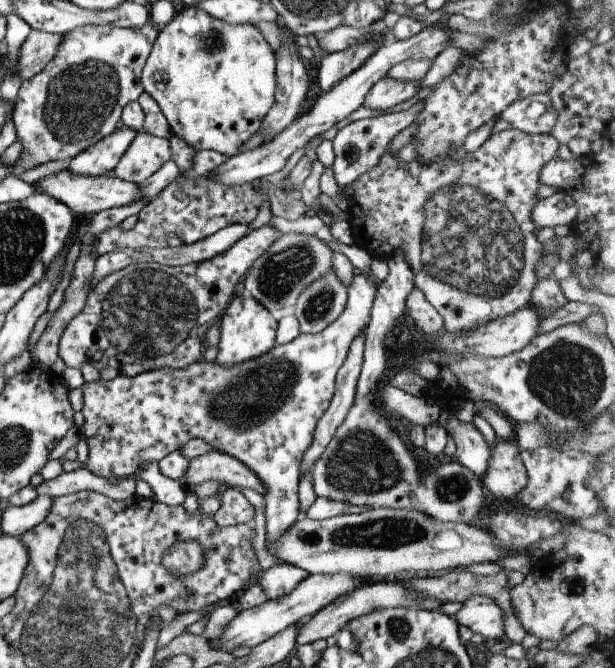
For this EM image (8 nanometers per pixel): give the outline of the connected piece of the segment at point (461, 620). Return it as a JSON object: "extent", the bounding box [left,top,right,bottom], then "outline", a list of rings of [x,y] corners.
{"extent":[454,594,508,646],"outline":[[[484,594],[472,595],[466,602],[462,602],[454,617],[459,626],[470,628],[474,634],[480,634],[484,639],[495,640],[500,646],[502,636],[508,634],[504,630],[500,606]]]}

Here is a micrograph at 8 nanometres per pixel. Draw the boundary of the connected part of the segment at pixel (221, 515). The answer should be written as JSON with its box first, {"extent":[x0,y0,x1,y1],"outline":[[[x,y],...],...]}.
{"extent":[213,487,254,527],"outline":[[[233,487],[223,488],[219,493],[221,506],[213,515],[216,524],[231,527],[239,524],[254,523],[254,506],[245,498],[242,490]]]}

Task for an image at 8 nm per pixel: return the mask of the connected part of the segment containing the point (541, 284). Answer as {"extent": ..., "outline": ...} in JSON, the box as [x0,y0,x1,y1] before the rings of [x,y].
{"extent":[531,278,568,316],"outline":[[[555,278],[540,279],[534,286],[531,303],[537,308],[540,316],[551,316],[557,314],[560,308],[568,302],[562,292],[559,281]]]}

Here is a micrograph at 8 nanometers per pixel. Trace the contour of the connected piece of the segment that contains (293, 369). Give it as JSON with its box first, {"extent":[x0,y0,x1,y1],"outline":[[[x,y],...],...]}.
{"extent":[80,273,377,542],"outline":[[[363,273],[360,276],[354,276],[347,288],[347,304],[345,310],[334,320],[325,330],[314,335],[310,333],[300,333],[300,335],[288,344],[276,344],[273,350],[270,350],[266,355],[260,356],[258,359],[247,361],[246,363],[232,366],[222,367],[215,362],[207,363],[203,358],[195,364],[190,364],[186,369],[172,369],[160,368],[158,370],[152,369],[142,372],[134,378],[128,378],[125,374],[120,374],[114,380],[96,380],[89,382],[86,380],[85,384],[81,387],[83,393],[83,406],[81,414],[83,415],[83,424],[80,428],[81,437],[86,440],[89,445],[90,455],[89,462],[84,465],[85,468],[92,472],[95,476],[104,477],[106,479],[114,477],[117,479],[126,479],[137,475],[138,470],[144,465],[151,462],[159,462],[164,456],[167,456],[173,451],[180,450],[183,445],[186,445],[191,439],[201,439],[208,442],[217,451],[224,452],[243,464],[246,464],[254,472],[267,489],[267,494],[264,496],[266,504],[266,540],[268,542],[278,542],[298,520],[301,514],[299,504],[299,481],[301,480],[301,465],[308,451],[308,448],[313,444],[317,423],[322,419],[324,412],[331,406],[334,394],[336,391],[337,375],[347,358],[348,350],[354,338],[367,328],[373,301],[377,292],[377,285],[371,276],[365,276]]]}

